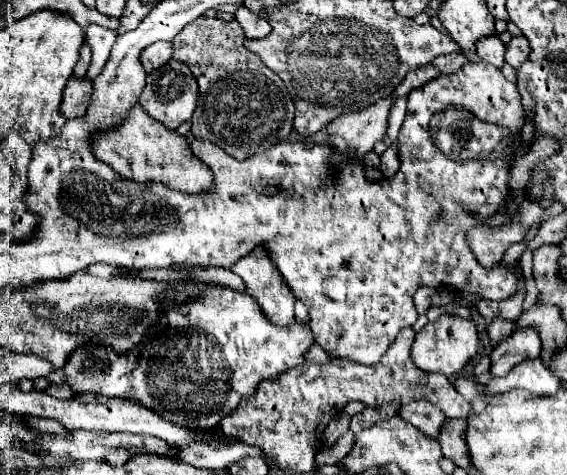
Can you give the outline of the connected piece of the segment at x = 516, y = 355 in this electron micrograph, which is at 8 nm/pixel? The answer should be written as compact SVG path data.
M522 327L514 331L508 339L498 343L490 355L492 377L504 377L514 365L526 359L536 359L540 355L540 349L540 335L534 331L534 327Z

